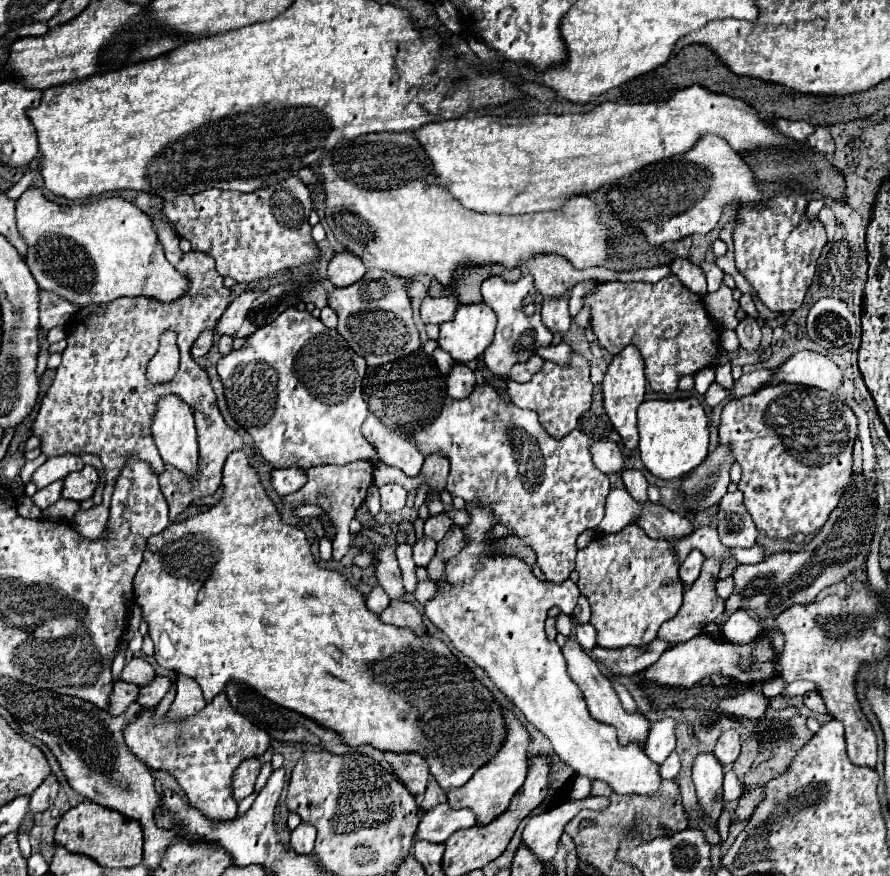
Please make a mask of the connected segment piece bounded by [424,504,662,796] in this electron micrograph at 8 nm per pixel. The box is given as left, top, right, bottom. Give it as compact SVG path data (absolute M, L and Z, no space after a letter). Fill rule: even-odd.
M466 504L466 510L470 514L470 524L464 528L468 546L446 562L446 572L438 580L438 594L424 608L428 620L488 674L496 688L552 742L554 752L576 774L604 780L616 794L658 794L662 784L660 766L646 756L638 742L622 746L614 726L596 722L588 714L578 686L566 672L560 646L546 638L544 620L548 610L554 606L568 608L568 592L578 590L578 586L570 578L560 584L542 582L522 558L494 556L488 546L492 540L488 532L494 526L492 512L478 508L478 504Z

